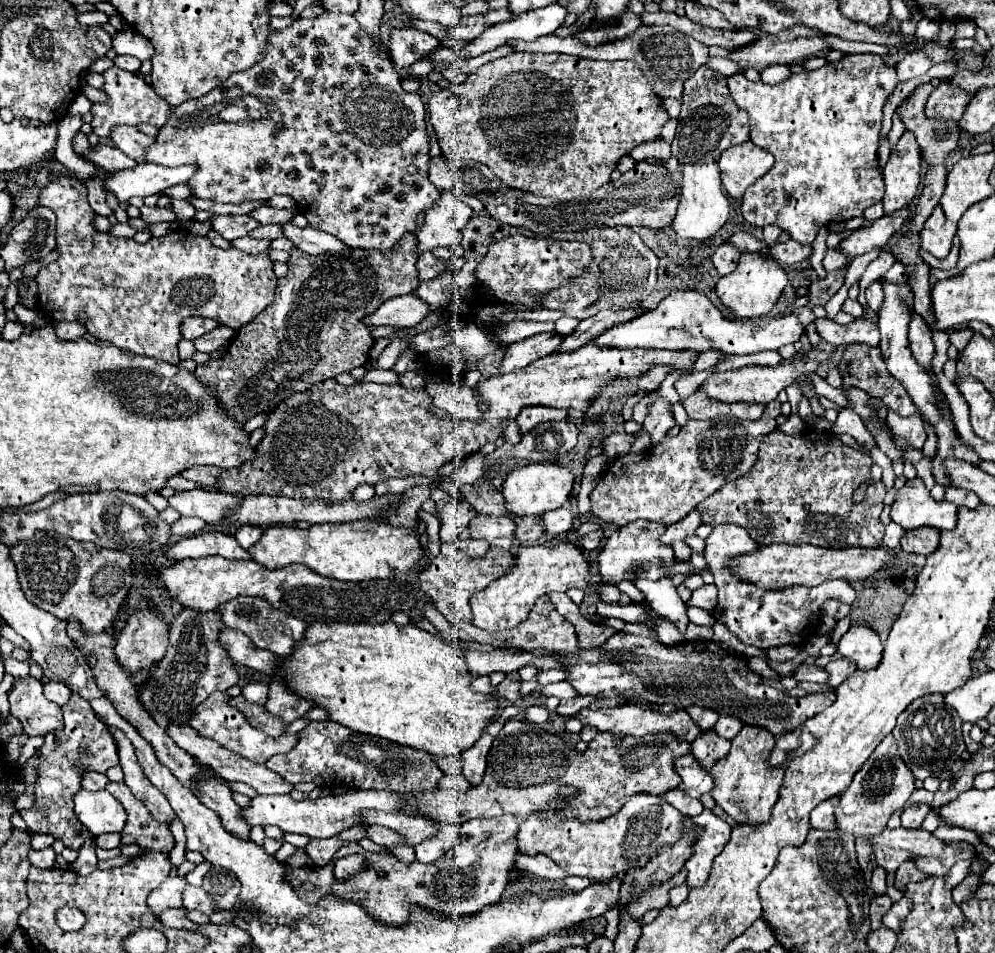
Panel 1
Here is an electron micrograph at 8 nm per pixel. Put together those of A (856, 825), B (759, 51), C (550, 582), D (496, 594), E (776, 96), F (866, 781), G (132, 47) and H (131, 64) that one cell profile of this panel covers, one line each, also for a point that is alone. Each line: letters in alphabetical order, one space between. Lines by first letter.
A F
B
C D
E
G
H

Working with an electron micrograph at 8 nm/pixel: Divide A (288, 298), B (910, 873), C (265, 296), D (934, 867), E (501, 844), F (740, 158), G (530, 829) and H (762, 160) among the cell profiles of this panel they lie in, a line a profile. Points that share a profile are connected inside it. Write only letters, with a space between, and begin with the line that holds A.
A
B
C
D
E
F H
G

